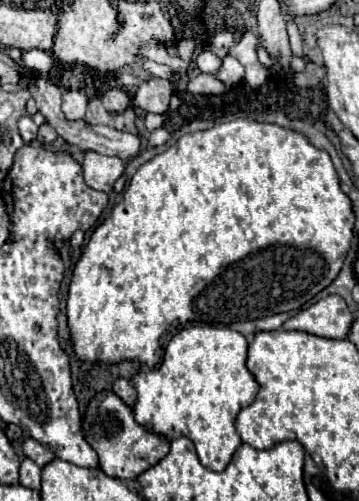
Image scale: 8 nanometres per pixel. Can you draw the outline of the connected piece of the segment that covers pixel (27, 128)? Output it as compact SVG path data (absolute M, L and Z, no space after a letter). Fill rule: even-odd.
M30 116L20 118L20 122L18 122L18 130L20 130L20 136L22 136L22 140L24 140L26 144L30 144L30 142L34 142L34 140L36 140L38 126L32 122L32 118L30 118Z

